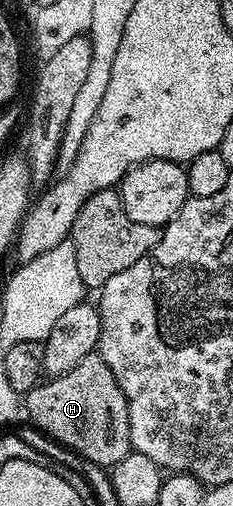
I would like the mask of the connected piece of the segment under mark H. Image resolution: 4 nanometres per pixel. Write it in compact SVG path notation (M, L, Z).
M99 353L82 357L82 361L78 361L78 365L74 365L74 369L70 369L70 373L54 375L47 381L37 383L32 391L23 396L22 407L26 415L28 411L33 425L38 430L45 431L50 438L57 439L62 446L77 451L82 458L89 459L90 462L97 463L104 469L111 469L132 450L128 402L114 377L114 373L110 373L110 365L106 365L106 361L102 361Z

